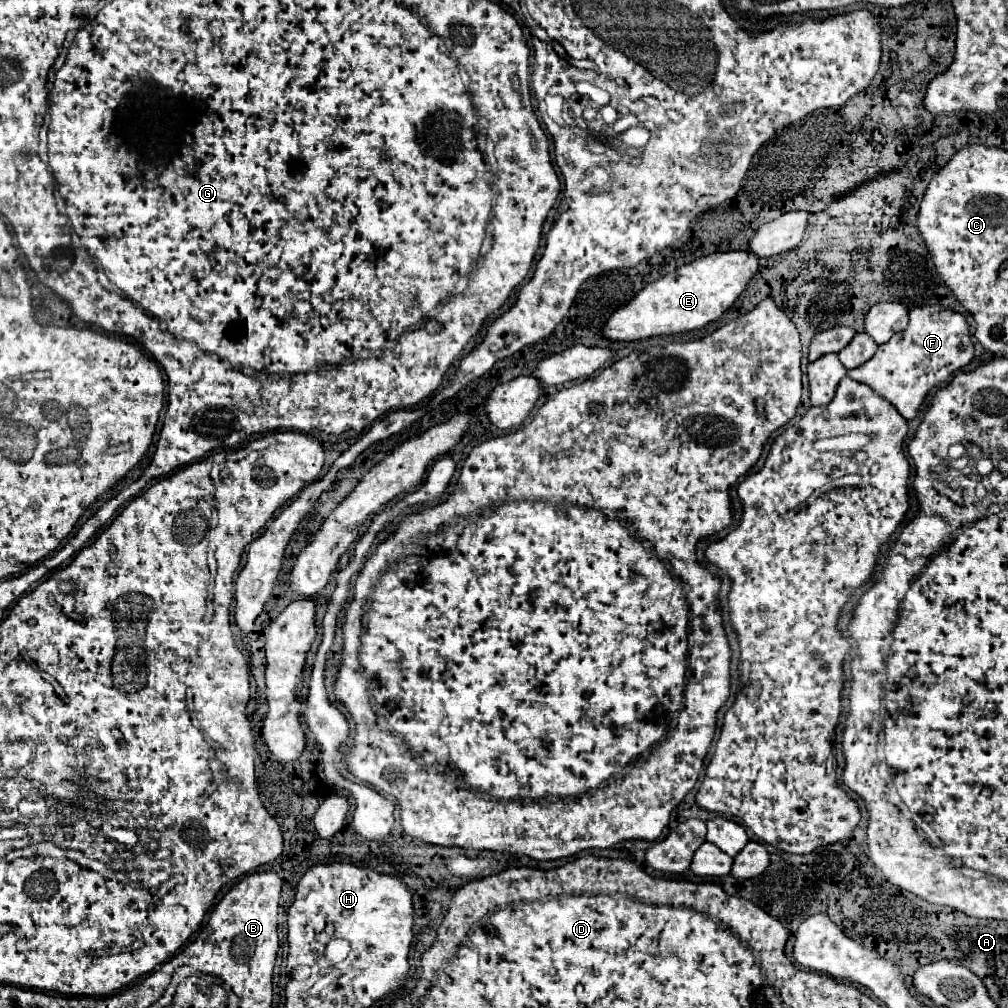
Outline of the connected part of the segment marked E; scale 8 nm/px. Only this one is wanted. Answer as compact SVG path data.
M716 252L678 268L672 274L642 288L626 306L616 310L602 334L610 340L640 340L660 334L680 334L718 320L744 292L758 272L758 258L752 252Z

